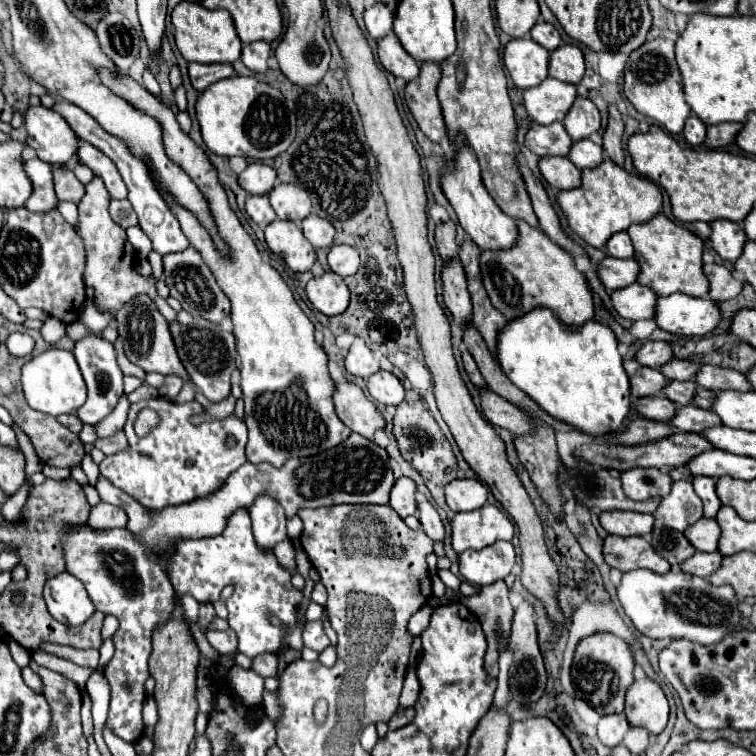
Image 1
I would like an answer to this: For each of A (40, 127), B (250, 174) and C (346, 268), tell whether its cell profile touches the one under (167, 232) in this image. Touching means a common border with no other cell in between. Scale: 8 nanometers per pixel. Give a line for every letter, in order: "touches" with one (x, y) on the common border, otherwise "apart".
A: touches (67, 123)
B: apart
C: apart

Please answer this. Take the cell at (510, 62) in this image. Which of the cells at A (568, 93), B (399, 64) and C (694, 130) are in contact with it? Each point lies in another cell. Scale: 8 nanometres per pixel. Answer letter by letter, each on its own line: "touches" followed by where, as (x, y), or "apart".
A: touches (537, 84)
B: apart
C: apart

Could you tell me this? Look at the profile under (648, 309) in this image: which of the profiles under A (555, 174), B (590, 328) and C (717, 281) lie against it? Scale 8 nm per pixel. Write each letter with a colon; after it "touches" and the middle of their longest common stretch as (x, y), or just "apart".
A: apart
B: apart
C: apart

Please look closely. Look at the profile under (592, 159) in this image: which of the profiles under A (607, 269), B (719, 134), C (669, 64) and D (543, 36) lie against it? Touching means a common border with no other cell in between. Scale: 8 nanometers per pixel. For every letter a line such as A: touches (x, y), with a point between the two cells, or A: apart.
A: apart
B: apart
C: apart
D: apart

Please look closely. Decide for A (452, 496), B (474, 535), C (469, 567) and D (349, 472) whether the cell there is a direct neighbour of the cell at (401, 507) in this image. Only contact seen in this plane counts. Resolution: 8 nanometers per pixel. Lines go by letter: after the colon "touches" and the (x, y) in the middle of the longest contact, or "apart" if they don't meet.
A: apart
B: apart
C: apart
D: touches (390, 490)

